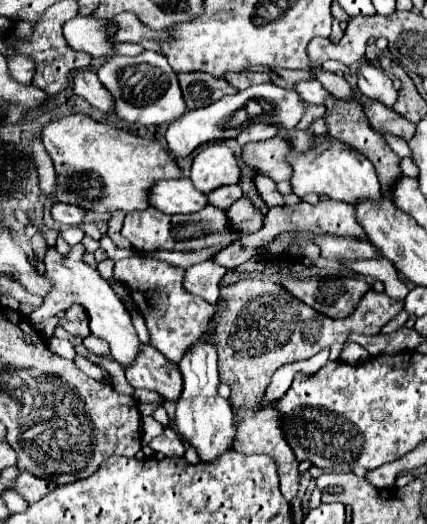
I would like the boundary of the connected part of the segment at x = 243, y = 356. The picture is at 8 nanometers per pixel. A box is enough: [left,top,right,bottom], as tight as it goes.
[212,279,402,501]

